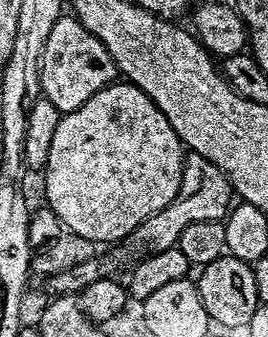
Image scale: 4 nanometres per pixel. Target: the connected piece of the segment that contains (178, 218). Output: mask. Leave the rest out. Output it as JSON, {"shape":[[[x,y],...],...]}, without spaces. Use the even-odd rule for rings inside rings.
{"shape":[[[189,153],[185,159],[183,175],[181,176],[181,186],[163,211],[151,215],[151,219],[143,219],[135,231],[131,231],[123,242],[123,249],[126,254],[137,253],[138,258],[150,257],[159,251],[167,251],[176,246],[179,235],[183,235],[183,227],[191,223],[207,223],[208,221],[220,221],[228,214],[234,204],[235,194],[233,186],[229,184],[229,178],[215,167],[203,155]]]}

